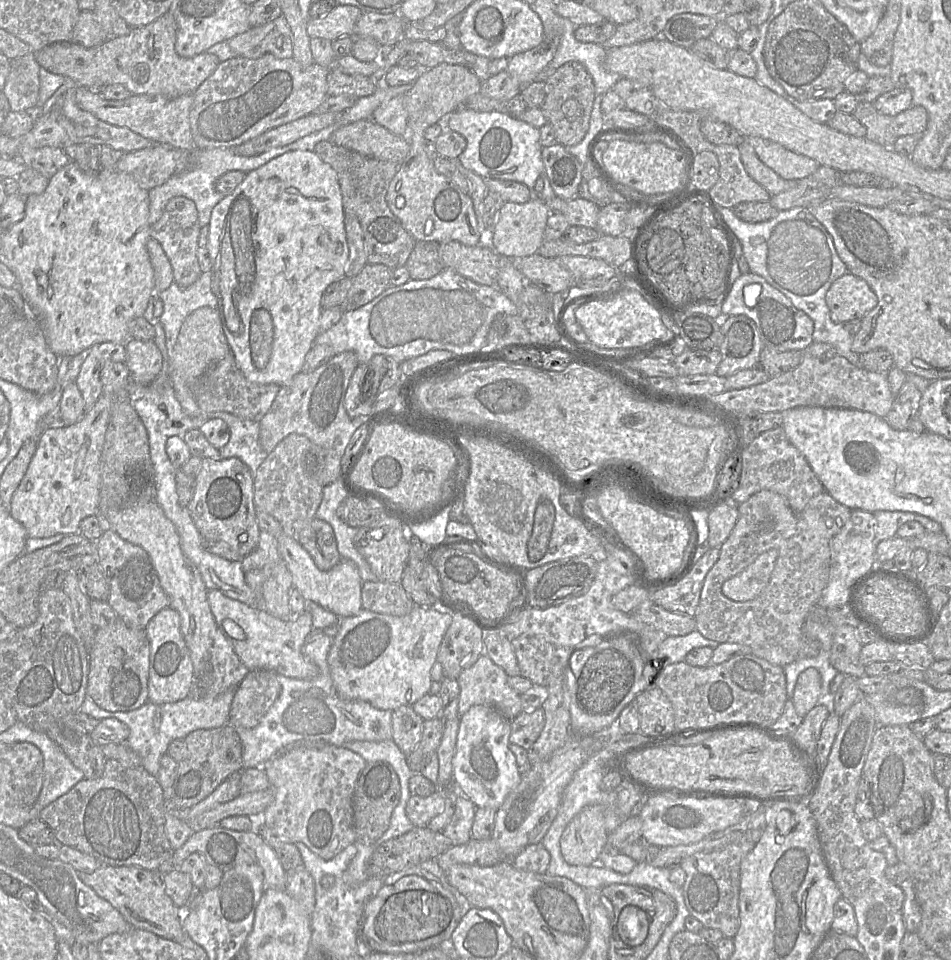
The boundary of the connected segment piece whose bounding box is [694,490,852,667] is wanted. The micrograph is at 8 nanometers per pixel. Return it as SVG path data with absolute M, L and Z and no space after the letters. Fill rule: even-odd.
M769 490L753 494L737 508L738 520L720 547L719 559L705 577L694 616L696 630L706 639L720 644L749 646L753 655L780 667L798 659L816 657L820 644L807 639L802 633L802 626L817 606L828 583L830 542L849 521L852 511L826 491L811 498L800 512L794 512L784 497ZM770 549L778 551L778 558L762 593L746 602L735 602L724 596L723 583Z

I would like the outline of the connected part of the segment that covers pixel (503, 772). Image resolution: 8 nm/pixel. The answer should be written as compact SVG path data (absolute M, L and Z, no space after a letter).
M474 705L459 718L456 750L453 757L454 780L458 791L470 799L475 807L498 809L507 795L519 784L520 772L516 758L509 749L511 723L499 711L487 705Z

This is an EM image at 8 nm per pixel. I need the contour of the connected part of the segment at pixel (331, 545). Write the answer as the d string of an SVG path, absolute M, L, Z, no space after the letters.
M316 517L313 518L299 532L297 541L310 554L320 570L330 570L341 560L334 530L324 520L317 519Z

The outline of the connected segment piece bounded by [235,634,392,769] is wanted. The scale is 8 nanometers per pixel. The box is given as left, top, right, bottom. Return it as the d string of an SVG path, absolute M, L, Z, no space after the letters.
M322 634L303 646L303 654L314 662L319 673L312 679L297 679L277 674L281 692L260 723L252 729L235 727L243 746L243 767L263 768L269 760L301 741L320 740L342 747L350 741L392 739L392 711L380 710L362 700L340 697L333 685L328 654L333 637Z

